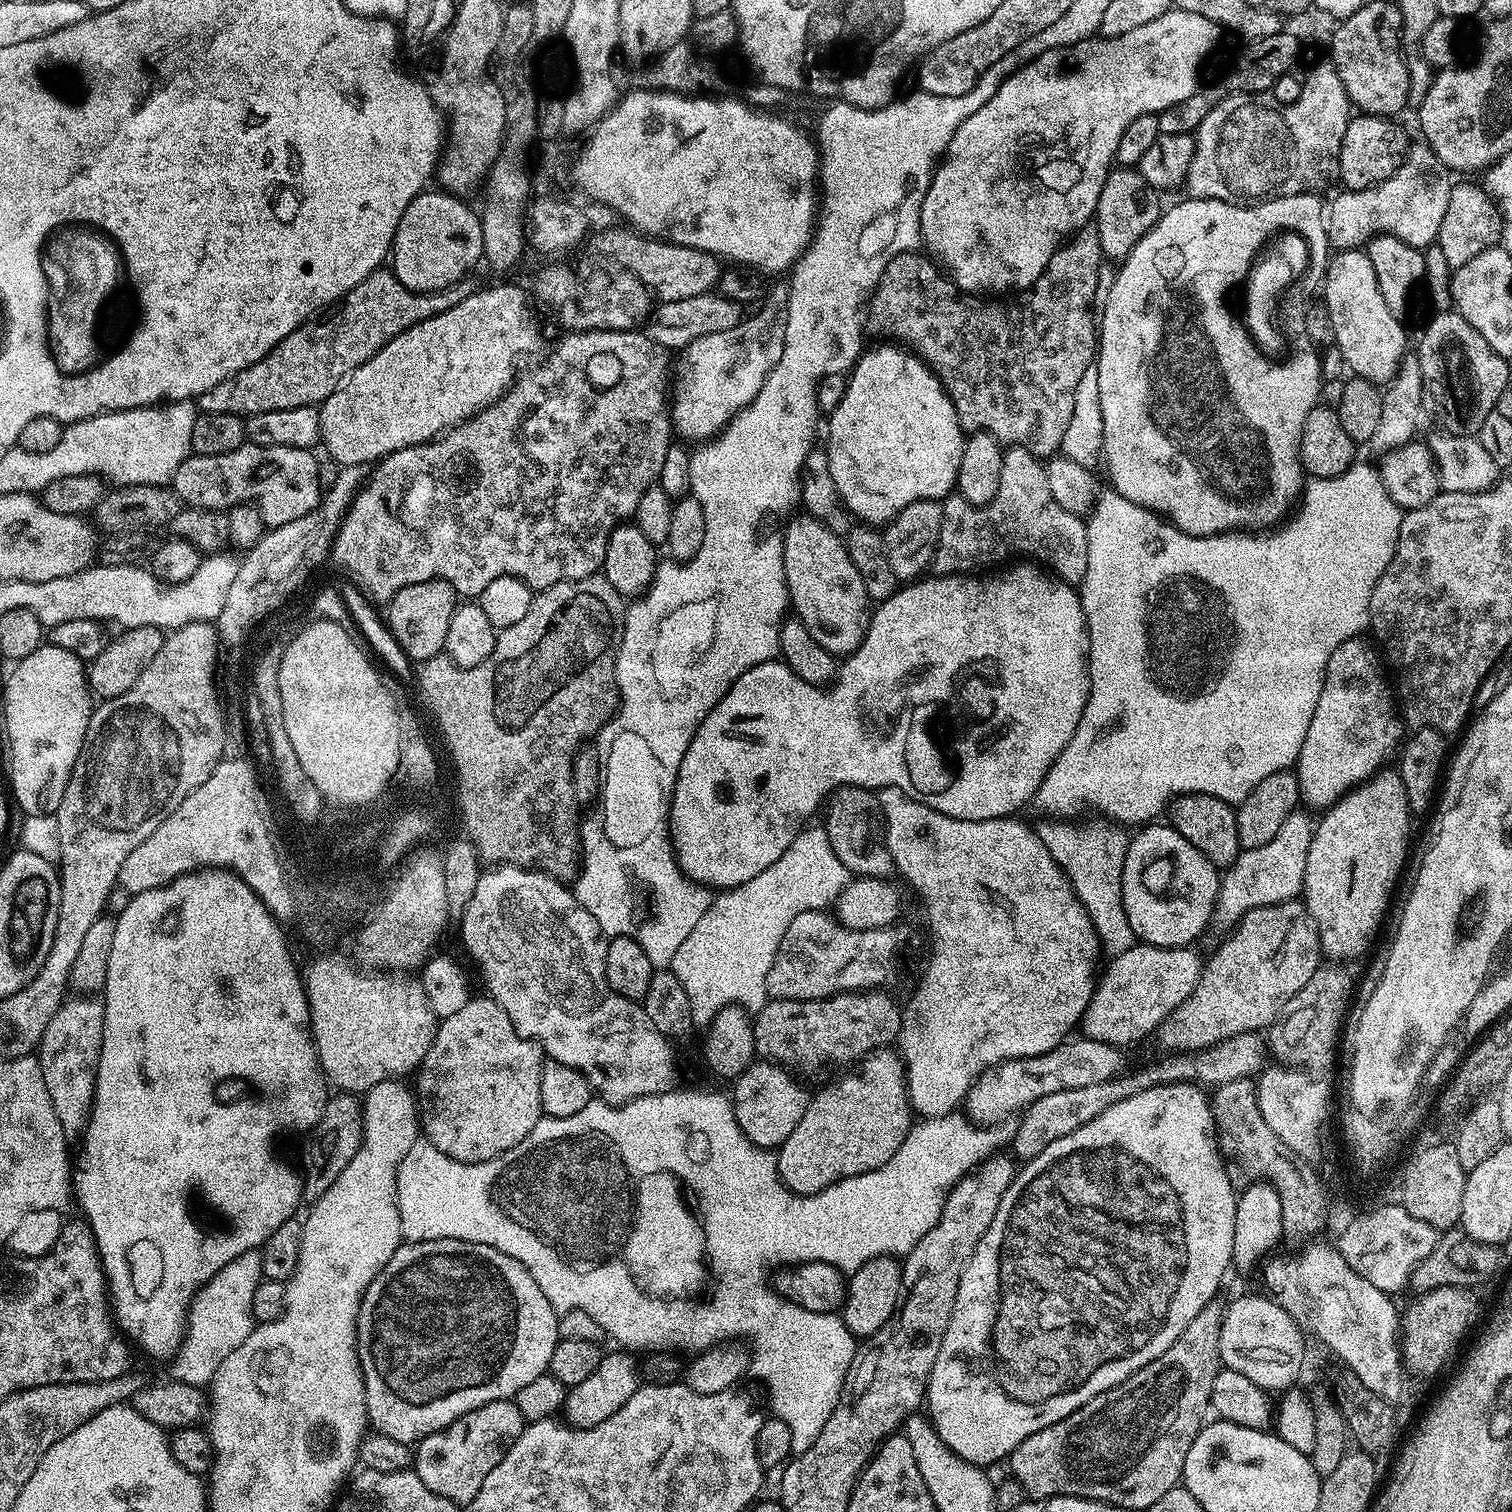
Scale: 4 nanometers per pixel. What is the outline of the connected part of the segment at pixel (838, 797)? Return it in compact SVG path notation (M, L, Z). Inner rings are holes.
M841 786L831 793L826 804L827 808L828 841L834 854L838 854L838 862L842 862L842 866L846 866L849 873L860 878L888 878L890 874L893 875L892 855L878 823L877 797L867 788Z

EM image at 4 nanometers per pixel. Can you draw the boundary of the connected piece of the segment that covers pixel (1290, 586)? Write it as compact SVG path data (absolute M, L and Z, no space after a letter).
M1361 462L1352 463L1344 473L1338 474L1337 477L1309 479L1303 489L1302 503L1299 508L1300 513L1286 528L1284 528L1285 526L1279 527L1271 534L1191 536L1182 530L1178 530L1175 524L1165 520L1163 516L1130 502L1130 498L1126 498L1122 493L1115 490L1101 491L1096 507L1092 509L1086 520L1088 526L1088 561L1086 562L1084 581L1078 585L1080 601L1084 607L1084 617L1088 623L1088 681L1092 690L1088 693L1086 710L1082 710L1082 718L1078 722L1078 730L1074 730L1074 738L1070 738L1066 750L1062 750L1062 754L1058 754L1058 758L1050 766L1046 778L1040 783L1040 788L1036 791L1035 803L1038 802L1042 807L1050 808L1054 811L1052 812L1054 814L1059 813L1056 812L1059 808L1068 808L1071 804L1097 804L1102 811L1109 812L1109 814L1104 814L1107 814L1113 821L1119 822L1121 825L1136 824L1135 826L1144 826L1149 822L1155 821L1159 817L1156 815L1159 812L1161 815L1165 811L1169 801L1185 792L1210 794L1236 806L1252 793L1254 786L1258 786L1258 782L1262 782L1262 778L1270 778L1270 774L1287 772L1295 765L1298 754L1302 750L1302 742L1306 742L1306 730L1310 730L1310 718L1314 718L1314 706L1318 706L1318 694L1322 694L1324 675L1326 674L1326 666L1330 662L1330 654L1334 654L1334 650L1338 650L1338 646L1342 646L1342 642L1359 637L1363 633L1360 631L1363 628L1365 631L1369 627L1368 607L1370 606L1370 594L1374 590L1382 570L1386 570L1386 566L1394 554L1396 543L1398 542L1398 534L1400 533L1400 523L1404 520L1404 512L1392 501L1386 486L1380 481L1379 471L1375 467L1372 466L1371 468L1370 465L1361 464Z

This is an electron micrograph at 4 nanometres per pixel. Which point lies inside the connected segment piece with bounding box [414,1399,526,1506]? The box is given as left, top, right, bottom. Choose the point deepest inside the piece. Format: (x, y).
(453, 1463)

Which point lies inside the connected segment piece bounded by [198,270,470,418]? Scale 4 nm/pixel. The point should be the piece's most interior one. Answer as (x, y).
(313, 360)

